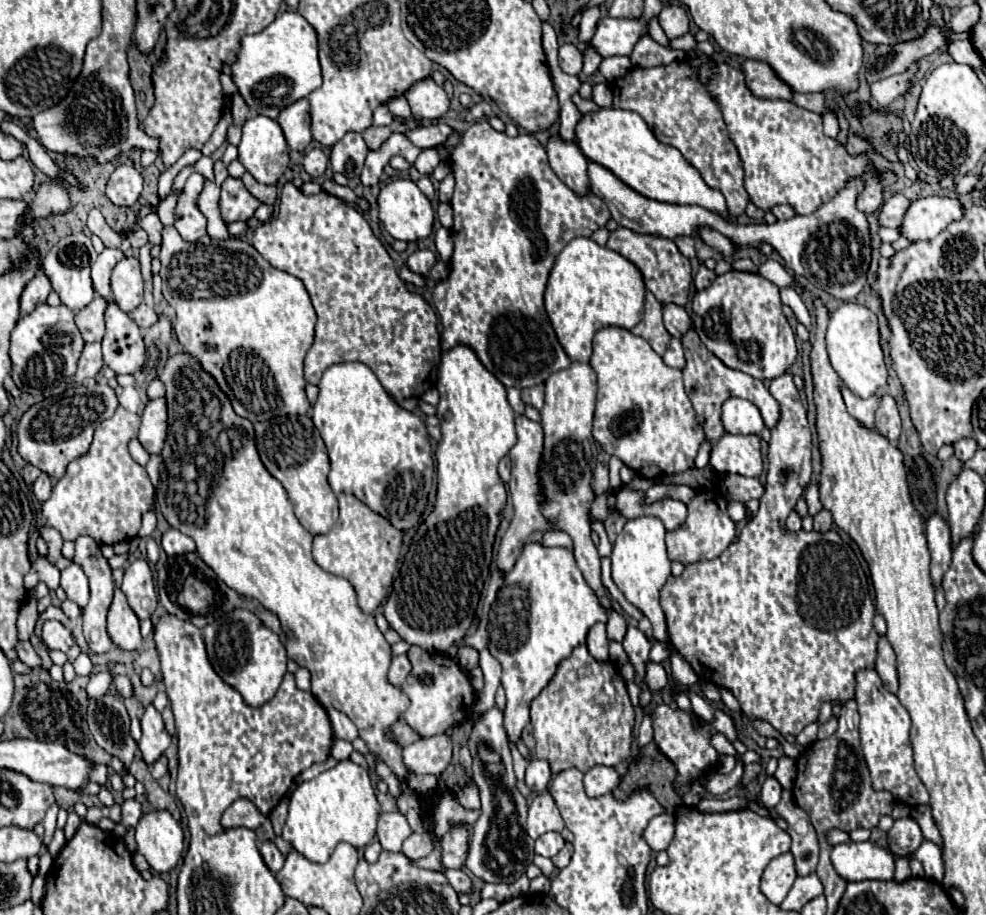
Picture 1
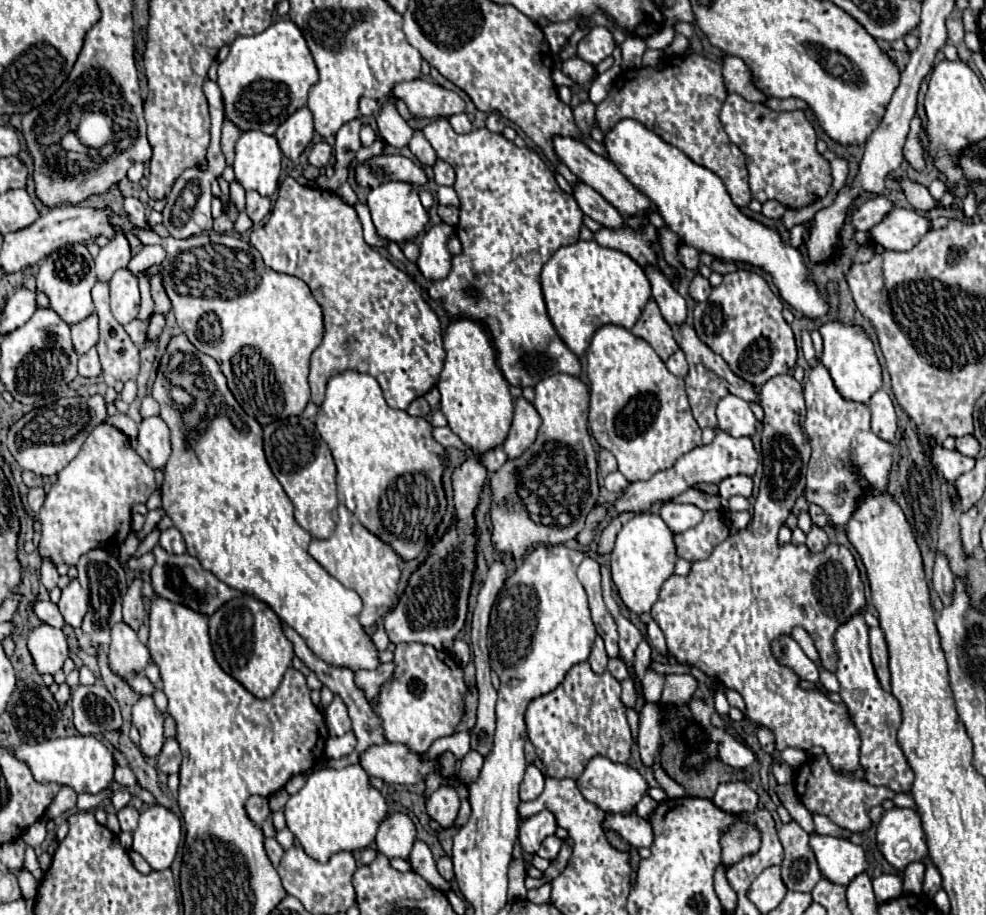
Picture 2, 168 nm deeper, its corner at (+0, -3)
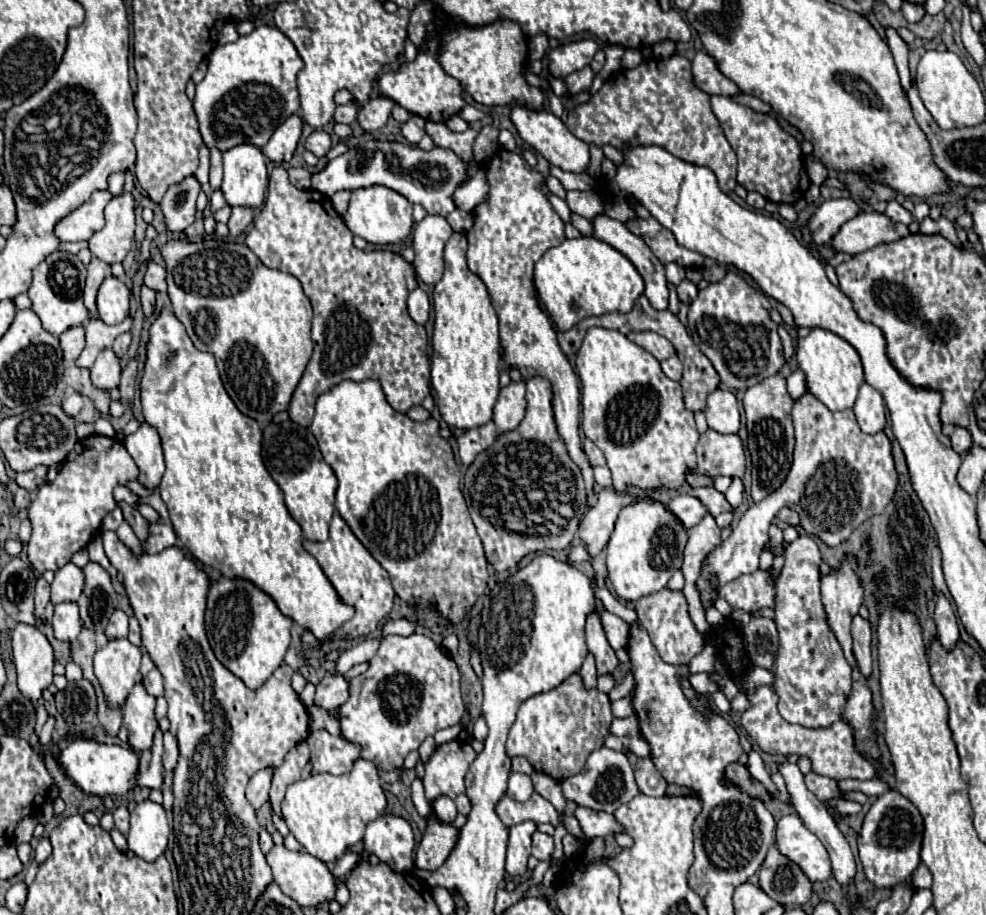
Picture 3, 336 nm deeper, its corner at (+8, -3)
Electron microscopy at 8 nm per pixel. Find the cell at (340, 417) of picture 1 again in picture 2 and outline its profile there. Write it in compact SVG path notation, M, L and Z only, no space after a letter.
M347 370L329 380L327 396L317 414L315 426L337 464L339 500L369 532L387 542L401 556L401 560L415 560L419 554L427 552L447 508L441 482L447 466L447 454L445 448L433 438L433 426L425 418L413 418L405 410L389 408L379 382L373 376L359 374L355 370Z

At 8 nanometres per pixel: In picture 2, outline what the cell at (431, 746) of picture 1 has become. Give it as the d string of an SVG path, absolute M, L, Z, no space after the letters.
M381 744L361 752L359 766L387 784L417 784L423 782L429 770L437 770L437 760L423 762L407 746Z

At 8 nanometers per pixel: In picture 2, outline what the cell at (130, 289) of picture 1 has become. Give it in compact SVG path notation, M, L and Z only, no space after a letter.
M117 270L109 280L111 286L111 312L119 324L127 324L137 318L139 312L139 288L137 278L127 270Z

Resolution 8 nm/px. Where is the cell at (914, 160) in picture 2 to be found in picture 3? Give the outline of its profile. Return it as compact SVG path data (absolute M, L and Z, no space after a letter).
M887 28L887 38L889 38L889 48L895 56L895 66L899 70L899 78L901 78L901 86L907 94L907 90L911 88L911 74L909 74L909 66L907 66L907 54L909 54L909 48L907 44L899 38L899 34L893 30L893 28Z

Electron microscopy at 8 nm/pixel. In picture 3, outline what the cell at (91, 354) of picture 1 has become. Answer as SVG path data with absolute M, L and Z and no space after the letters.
M127 316L121 324L115 324L115 326L107 326L101 320L91 318L89 324L85 326L85 330L87 330L87 344L85 344L83 352L81 352L81 356L75 360L75 366L77 368L91 368L93 362L95 362L95 358L97 358L97 354L103 348L111 346L113 340L119 334L127 332L131 328L131 324L133 324L133 318L131 316Z

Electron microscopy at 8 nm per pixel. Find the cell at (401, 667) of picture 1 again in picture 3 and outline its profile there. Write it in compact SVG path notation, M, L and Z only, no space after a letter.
M327 676L317 684L317 694L315 694L315 704L331 710L347 702L349 698L349 680L343 676Z

